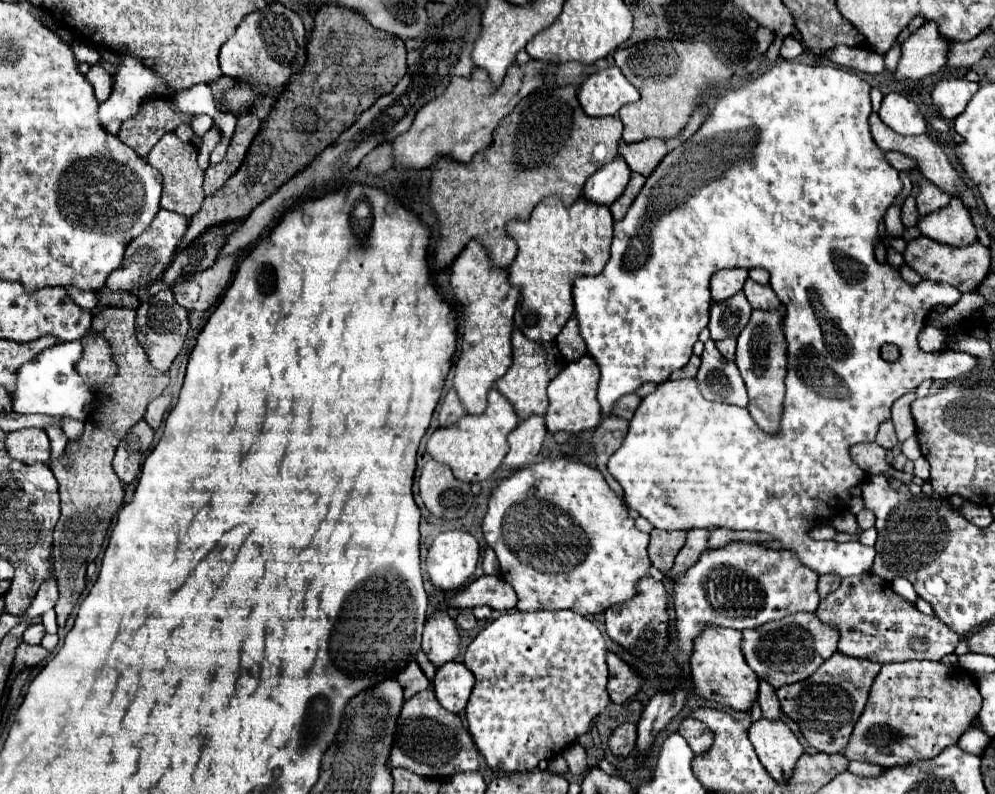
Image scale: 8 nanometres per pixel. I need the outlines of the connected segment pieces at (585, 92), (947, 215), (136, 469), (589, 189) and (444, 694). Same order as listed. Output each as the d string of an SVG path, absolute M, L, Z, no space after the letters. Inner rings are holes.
M618 67L592 73L578 91L578 101L590 117L616 115L626 103L638 101L636 87L622 75Z
M952 197L948 207L932 213L932 217L920 219L918 227L924 237L952 247L966 247L978 241L970 213L958 197Z
M146 421L136 423L120 441L114 455L114 471L122 483L132 483L140 473L142 449L150 449L154 431Z
M616 157L612 163L600 167L584 185L584 197L592 203L610 207L624 191L630 179L630 167L622 157Z
M450 661L436 671L432 685L444 709L452 713L462 713L474 687L474 675L464 663Z

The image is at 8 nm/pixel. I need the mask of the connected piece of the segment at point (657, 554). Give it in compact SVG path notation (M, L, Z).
M654 529L650 533L650 545L648 545L648 555L652 565L662 573L666 573L672 567L676 553L684 545L686 545L686 531Z

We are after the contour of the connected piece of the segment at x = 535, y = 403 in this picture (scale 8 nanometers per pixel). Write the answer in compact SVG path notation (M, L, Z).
M520 331L512 333L512 365L504 377L496 381L496 389L512 403L520 421L528 419L530 415L544 415L548 409L546 387L548 383L568 365L562 353L556 349L556 343L536 343L526 339Z

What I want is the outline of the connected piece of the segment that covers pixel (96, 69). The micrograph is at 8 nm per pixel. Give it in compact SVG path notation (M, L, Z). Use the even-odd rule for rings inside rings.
M92 65L90 71L86 73L86 79L94 87L98 103L104 103L112 93L112 75L106 73L100 65Z

